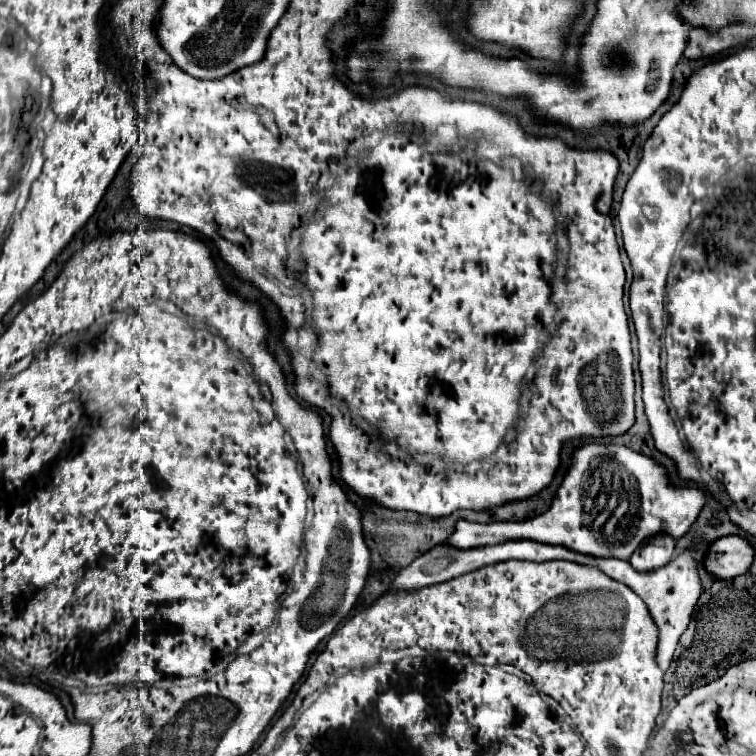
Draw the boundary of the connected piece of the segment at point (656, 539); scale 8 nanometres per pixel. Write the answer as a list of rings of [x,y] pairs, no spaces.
[[[653,536],[643,546],[639,546],[639,550],[635,550],[635,554],[629,558],[629,564],[637,572],[651,572],[665,566],[671,560],[673,552],[675,540],[671,536]]]

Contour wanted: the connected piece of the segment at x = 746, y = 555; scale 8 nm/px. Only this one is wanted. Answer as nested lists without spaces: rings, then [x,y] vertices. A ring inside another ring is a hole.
[[[723,536],[709,544],[705,556],[705,570],[717,580],[729,580],[749,570],[753,562],[753,548],[741,536]]]

